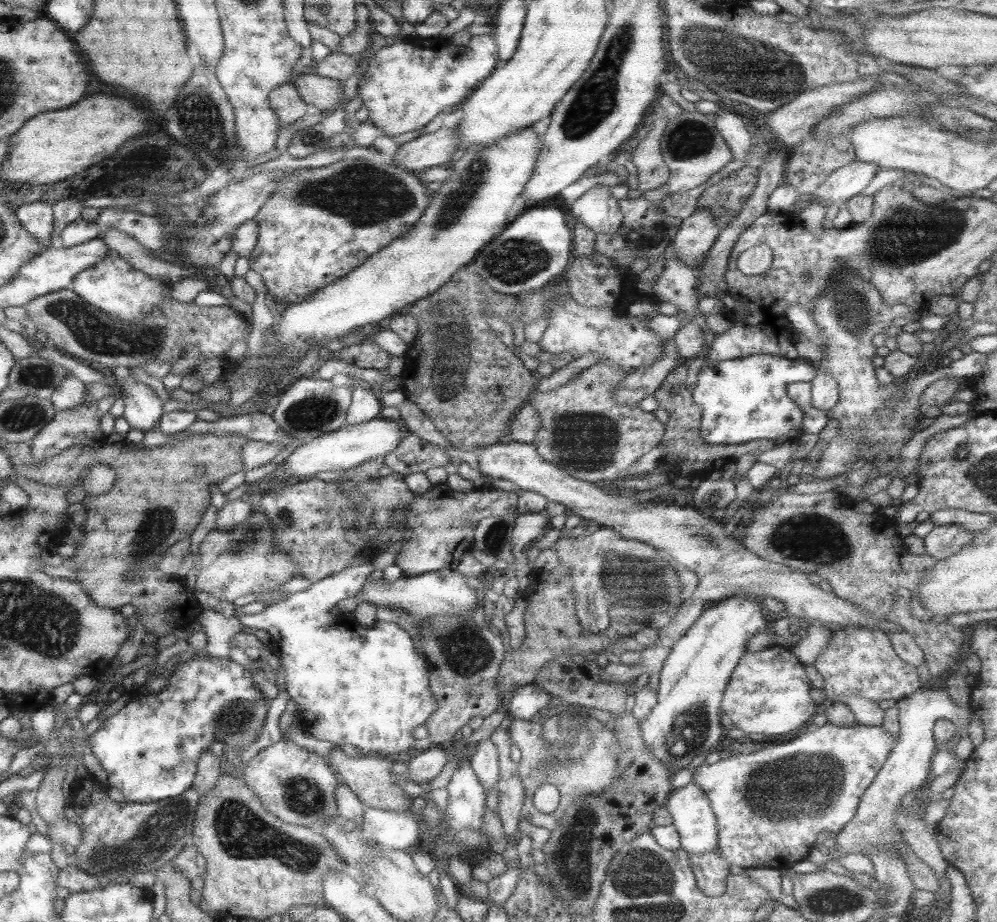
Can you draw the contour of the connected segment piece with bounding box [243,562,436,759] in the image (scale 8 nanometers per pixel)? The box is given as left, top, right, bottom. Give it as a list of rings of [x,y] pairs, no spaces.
[[[371,562],[340,570],[310,583],[305,590],[289,593],[276,602],[270,601],[258,613],[246,615],[243,625],[269,634],[268,646],[278,656],[283,671],[283,687],[289,699],[299,706],[299,721],[307,734],[335,747],[353,745],[359,755],[393,759],[400,752],[413,748],[413,729],[426,722],[436,705],[429,691],[427,663],[413,647],[407,631],[393,622],[375,622],[365,629],[357,624],[345,625],[338,616],[329,613],[333,596],[357,593],[371,571]]]

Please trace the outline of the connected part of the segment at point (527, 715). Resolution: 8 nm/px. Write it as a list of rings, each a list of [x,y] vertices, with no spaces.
[[[533,682],[513,689],[511,699],[507,702],[506,714],[515,720],[531,721],[535,713],[544,712],[550,696],[548,692],[538,688]]]

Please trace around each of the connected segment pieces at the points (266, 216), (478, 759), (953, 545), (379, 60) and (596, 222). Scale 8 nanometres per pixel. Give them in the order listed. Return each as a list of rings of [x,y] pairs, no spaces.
[[[346,156],[344,159],[333,162],[327,166],[299,168],[299,170],[293,172],[285,172],[279,176],[279,182],[275,184],[273,192],[271,192],[267,200],[263,201],[263,206],[259,208],[259,211],[253,218],[258,230],[255,247],[248,256],[249,269],[261,276],[265,290],[267,290],[268,298],[273,298],[276,301],[281,300],[281,302],[299,303],[299,301],[302,301],[305,297],[311,295],[311,293],[317,292],[327,284],[336,282],[339,278],[346,276],[357,266],[360,266],[369,256],[382,250],[385,246],[388,246],[391,241],[400,238],[407,230],[410,230],[416,220],[421,217],[422,212],[425,211],[431,198],[431,194],[427,196],[427,192],[425,192],[423,186],[425,186],[425,183],[422,182],[419,177],[415,176],[415,178],[413,178],[411,174],[407,174],[407,171],[395,167],[393,164],[375,163],[373,159],[350,159]]]
[[[487,738],[477,742],[473,753],[468,756],[468,762],[484,790],[494,788],[498,778],[498,755]]]
[[[951,525],[934,526],[922,539],[925,555],[935,560],[950,557],[975,537],[975,532]]]
[[[492,34],[471,35],[469,41],[463,46],[452,44],[450,39],[439,35],[422,39],[418,46],[405,43],[399,38],[369,56],[367,69],[358,82],[357,94],[361,97],[361,106],[367,109],[368,122],[381,129],[381,134],[394,137],[403,132],[420,129],[439,112],[455,109],[474,92],[484,78],[490,76],[498,64]]]
[[[595,185],[585,191],[569,206],[569,214],[595,234],[616,234],[622,222],[618,200],[604,185]]]

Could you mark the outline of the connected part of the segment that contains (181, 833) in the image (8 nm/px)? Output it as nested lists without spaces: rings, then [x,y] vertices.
[[[93,776],[75,778],[70,786],[69,804],[81,823],[81,841],[73,850],[75,867],[95,877],[105,876],[109,883],[123,884],[135,872],[155,872],[190,844],[198,796],[189,787],[177,796],[152,803],[119,803],[111,800]]]

